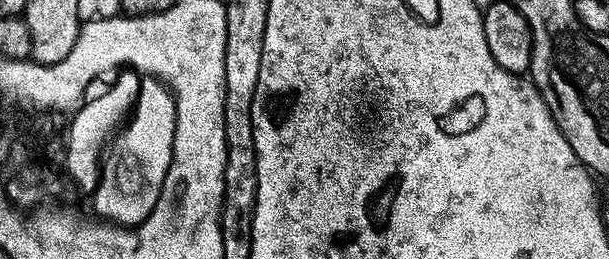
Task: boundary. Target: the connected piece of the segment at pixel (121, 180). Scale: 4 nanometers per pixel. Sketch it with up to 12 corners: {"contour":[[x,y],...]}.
{"contour":[[141,77],[90,198],[135,228],[170,168],[176,102]]}

